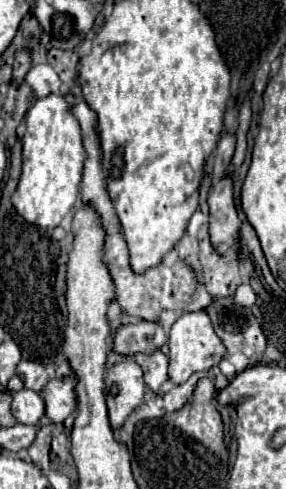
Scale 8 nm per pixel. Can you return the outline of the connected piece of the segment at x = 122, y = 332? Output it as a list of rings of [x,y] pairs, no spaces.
[[[136,321],[118,329],[112,349],[120,355],[134,355],[134,353],[152,353],[158,351],[168,341],[166,331],[160,323],[154,321]]]

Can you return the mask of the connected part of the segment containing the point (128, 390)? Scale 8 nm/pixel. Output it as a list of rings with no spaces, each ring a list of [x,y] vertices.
[[[126,357],[120,363],[108,367],[104,377],[104,393],[110,425],[116,429],[144,401],[146,383],[142,379],[140,365],[132,357]]]

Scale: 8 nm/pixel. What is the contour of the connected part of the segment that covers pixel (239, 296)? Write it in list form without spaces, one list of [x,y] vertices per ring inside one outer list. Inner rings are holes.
[[[240,285],[240,287],[236,289],[234,299],[236,299],[242,307],[252,307],[254,301],[256,301],[256,295],[254,295],[254,291],[252,291],[250,285]]]

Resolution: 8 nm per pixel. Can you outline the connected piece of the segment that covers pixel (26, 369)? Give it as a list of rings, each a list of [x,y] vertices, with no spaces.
[[[20,361],[16,367],[16,375],[24,381],[26,389],[40,393],[40,389],[48,383],[48,373],[42,363],[36,361]]]

